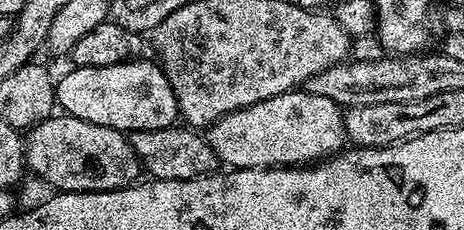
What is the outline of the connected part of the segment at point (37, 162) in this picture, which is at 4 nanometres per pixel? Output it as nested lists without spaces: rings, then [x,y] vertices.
[[[53,115],[27,130],[24,137],[24,164],[29,174],[41,177],[46,184],[53,185],[53,190],[62,193],[101,193],[111,189],[126,189],[129,185],[137,184],[142,177],[140,160],[125,134],[67,115]]]

